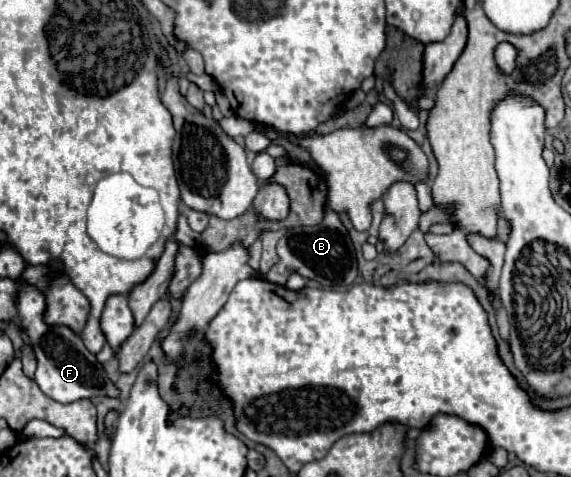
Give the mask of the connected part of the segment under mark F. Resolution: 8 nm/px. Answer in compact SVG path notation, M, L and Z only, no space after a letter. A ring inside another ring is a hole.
M26 286L20 294L18 294L18 316L20 322L26 330L26 334L30 336L32 344L34 344L34 352L36 352L36 360L38 360L38 368L36 368L36 384L40 386L40 390L62 402L74 402L80 398L94 398L100 394L106 396L118 396L116 386L108 380L108 376L104 374L102 366L98 364L94 354L88 354L84 342L80 336L76 336L70 328L66 326L46 326L42 320L42 312L46 308L44 296L42 292L38 292L32 286ZM54 330L54 332L50 332Z

